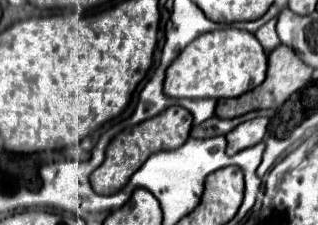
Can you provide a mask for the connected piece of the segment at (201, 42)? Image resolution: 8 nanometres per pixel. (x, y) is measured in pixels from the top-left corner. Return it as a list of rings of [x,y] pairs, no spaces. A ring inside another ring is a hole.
[[[226,27],[214,33],[204,33],[192,41],[166,71],[164,93],[174,99],[228,99],[240,97],[258,87],[266,79],[266,53],[252,33]]]

